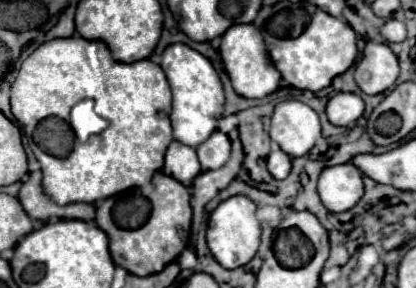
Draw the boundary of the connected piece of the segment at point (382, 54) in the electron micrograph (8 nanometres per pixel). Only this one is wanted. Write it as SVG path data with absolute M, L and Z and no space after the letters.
M368 41L362 59L356 63L354 79L362 93L378 95L394 85L398 79L398 57L384 43Z

